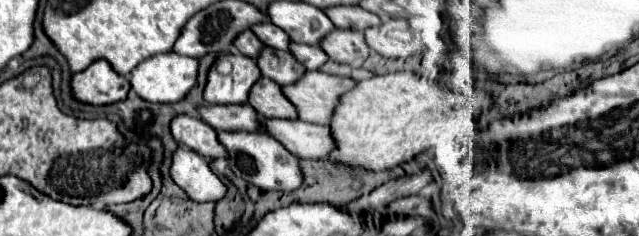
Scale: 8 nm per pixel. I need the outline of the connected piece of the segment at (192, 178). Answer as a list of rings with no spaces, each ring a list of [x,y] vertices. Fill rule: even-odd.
[[[178,146],[172,154],[170,178],[194,202],[216,202],[224,196],[226,190],[222,180],[210,170],[208,160],[188,150],[186,146]]]

